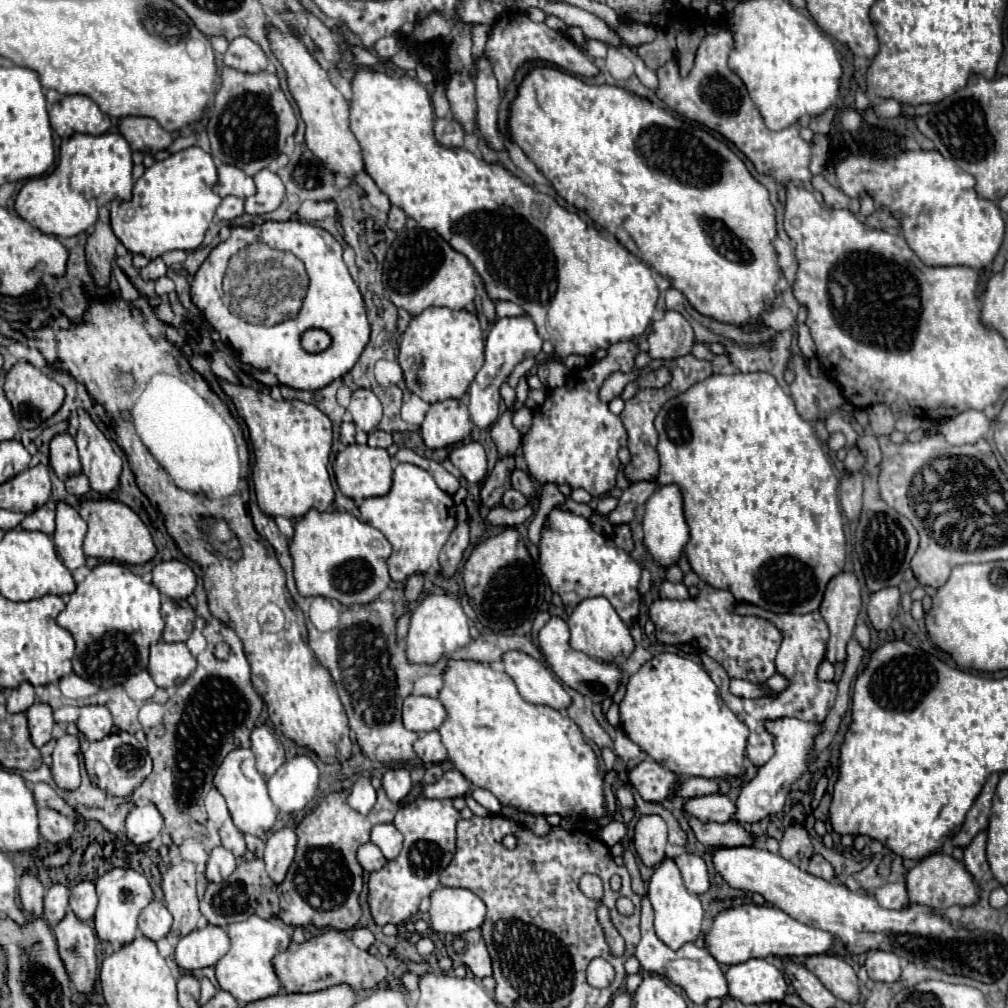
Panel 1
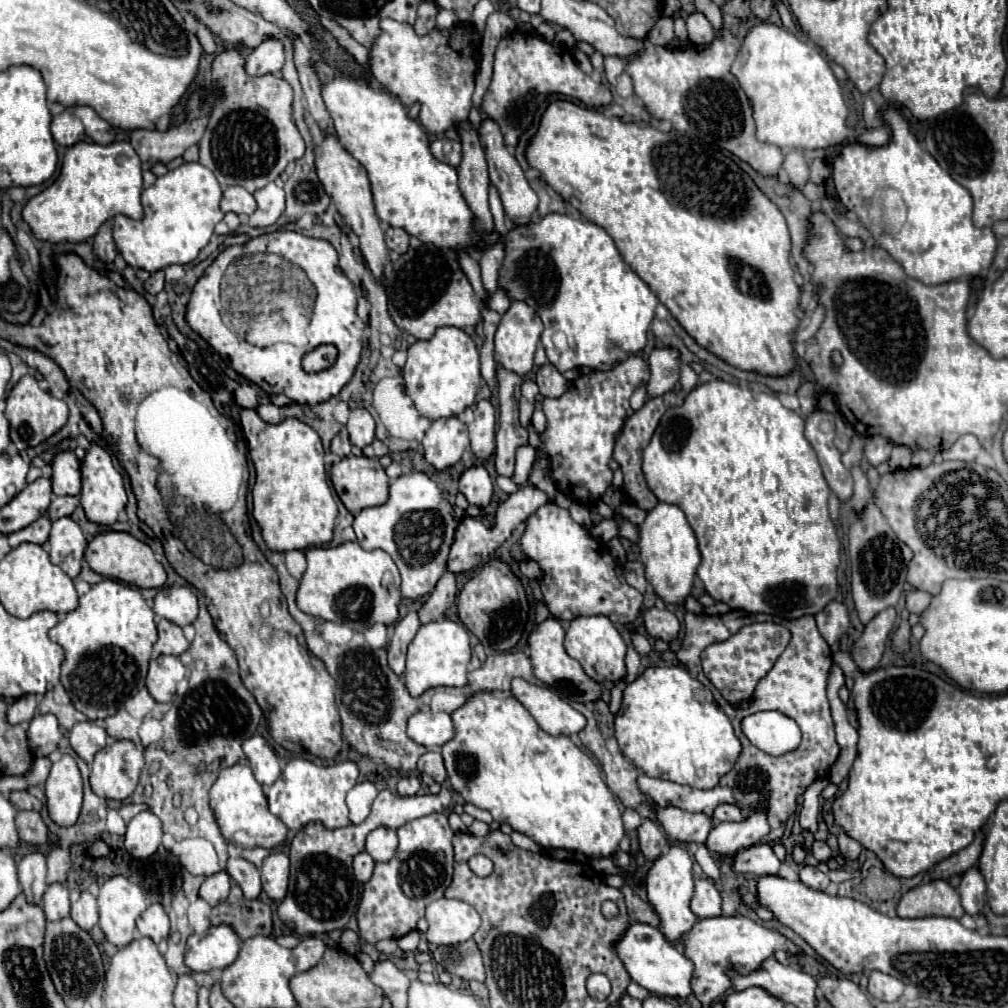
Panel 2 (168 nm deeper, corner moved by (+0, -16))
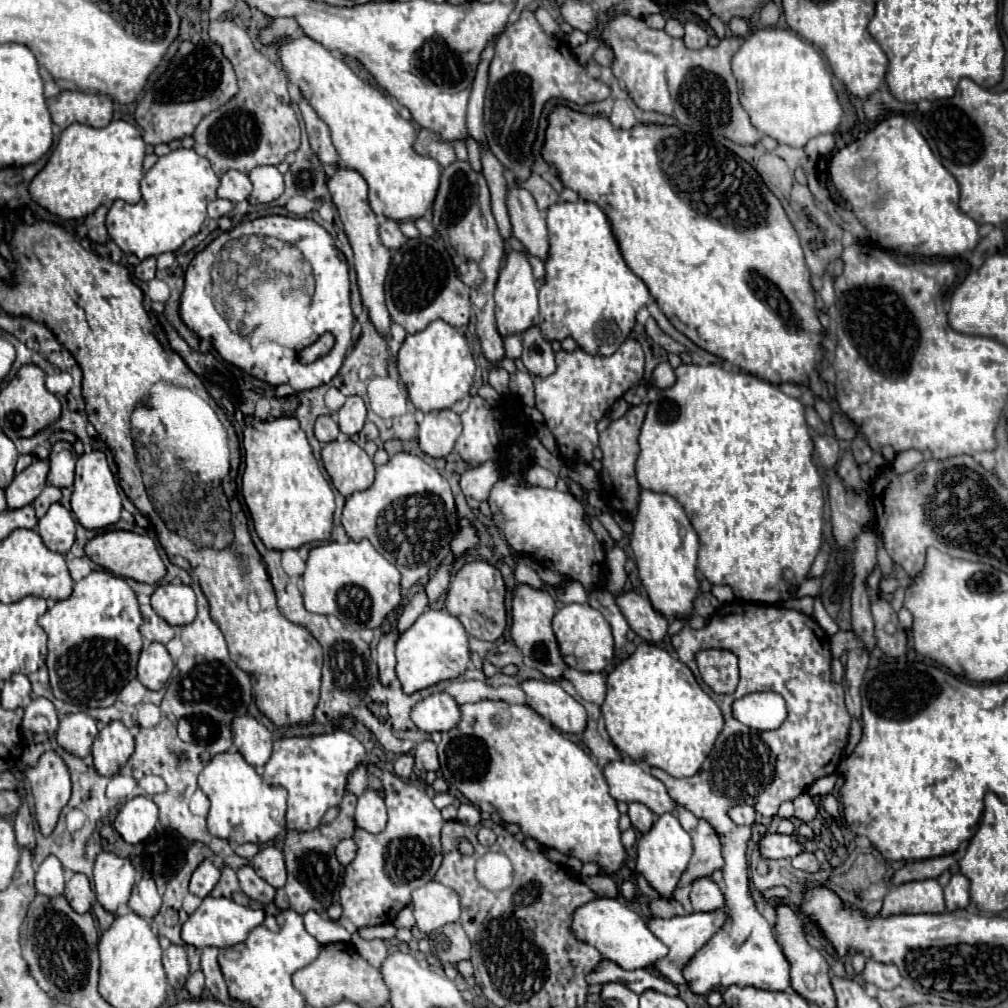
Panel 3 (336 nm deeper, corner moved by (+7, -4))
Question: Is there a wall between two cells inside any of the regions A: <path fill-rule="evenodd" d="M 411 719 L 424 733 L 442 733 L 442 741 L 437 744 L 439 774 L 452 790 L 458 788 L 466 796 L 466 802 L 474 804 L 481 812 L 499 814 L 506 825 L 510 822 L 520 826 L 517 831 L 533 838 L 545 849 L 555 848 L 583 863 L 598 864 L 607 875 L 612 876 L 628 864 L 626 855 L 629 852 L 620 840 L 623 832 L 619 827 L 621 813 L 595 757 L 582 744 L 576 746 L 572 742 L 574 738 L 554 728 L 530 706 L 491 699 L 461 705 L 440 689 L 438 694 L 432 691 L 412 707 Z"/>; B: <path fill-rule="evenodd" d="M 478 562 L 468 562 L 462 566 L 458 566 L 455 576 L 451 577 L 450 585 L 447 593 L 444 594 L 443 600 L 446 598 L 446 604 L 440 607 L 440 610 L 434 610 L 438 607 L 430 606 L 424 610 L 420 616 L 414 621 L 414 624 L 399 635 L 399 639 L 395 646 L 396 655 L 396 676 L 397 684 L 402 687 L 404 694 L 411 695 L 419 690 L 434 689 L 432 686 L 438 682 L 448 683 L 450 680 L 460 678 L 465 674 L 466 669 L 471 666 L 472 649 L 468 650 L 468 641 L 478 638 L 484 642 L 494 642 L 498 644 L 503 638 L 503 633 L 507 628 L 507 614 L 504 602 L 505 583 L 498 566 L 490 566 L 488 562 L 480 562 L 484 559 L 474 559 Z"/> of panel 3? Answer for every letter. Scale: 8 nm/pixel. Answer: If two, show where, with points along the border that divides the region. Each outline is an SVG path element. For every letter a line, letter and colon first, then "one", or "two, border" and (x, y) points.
A: two, border (461, 705), (460, 720), (455, 726), (442, 733)
B: two, border (443, 608), (461, 621), (463, 628), (471, 638)

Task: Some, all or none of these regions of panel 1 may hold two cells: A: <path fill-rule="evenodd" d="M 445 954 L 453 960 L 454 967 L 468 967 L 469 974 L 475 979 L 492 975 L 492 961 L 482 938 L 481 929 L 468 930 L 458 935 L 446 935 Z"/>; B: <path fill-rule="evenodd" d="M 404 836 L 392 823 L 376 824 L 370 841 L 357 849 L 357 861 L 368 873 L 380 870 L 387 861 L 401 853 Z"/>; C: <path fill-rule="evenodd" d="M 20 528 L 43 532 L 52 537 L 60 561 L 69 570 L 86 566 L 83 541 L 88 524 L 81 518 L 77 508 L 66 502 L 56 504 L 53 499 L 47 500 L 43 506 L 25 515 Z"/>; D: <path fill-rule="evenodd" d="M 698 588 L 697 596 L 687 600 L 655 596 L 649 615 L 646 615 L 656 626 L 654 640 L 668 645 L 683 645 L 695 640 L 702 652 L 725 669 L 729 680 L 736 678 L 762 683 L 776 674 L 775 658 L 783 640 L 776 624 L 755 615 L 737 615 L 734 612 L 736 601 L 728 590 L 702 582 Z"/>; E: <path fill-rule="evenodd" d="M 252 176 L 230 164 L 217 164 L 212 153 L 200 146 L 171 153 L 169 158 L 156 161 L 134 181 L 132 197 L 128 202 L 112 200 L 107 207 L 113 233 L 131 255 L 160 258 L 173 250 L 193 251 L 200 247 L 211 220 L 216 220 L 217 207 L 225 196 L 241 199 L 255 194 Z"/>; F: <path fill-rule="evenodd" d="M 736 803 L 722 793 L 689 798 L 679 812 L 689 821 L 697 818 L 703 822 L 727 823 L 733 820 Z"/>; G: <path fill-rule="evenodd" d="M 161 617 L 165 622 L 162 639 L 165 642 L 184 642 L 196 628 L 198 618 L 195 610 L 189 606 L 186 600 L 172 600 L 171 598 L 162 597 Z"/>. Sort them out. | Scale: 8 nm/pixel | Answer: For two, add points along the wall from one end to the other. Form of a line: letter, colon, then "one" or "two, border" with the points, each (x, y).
A: one
B: two, border (369, 841), (379, 850), (387, 860)
C: two, border (56, 504), (55, 526), (51, 534), (52, 536)
D: one
E: two, border (217, 164), (217, 181), (212, 189), (222, 198)
F: one
G: one

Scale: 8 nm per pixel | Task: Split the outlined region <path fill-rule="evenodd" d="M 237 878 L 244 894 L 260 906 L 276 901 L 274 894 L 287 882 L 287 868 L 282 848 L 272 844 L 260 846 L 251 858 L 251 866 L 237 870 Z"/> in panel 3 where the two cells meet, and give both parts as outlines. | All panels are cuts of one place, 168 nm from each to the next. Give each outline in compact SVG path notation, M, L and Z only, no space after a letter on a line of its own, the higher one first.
M273 843L260 846L259 852L251 858L251 867L260 878L279 891L287 882L284 853Z
M251 866L239 868L237 878L244 894L250 897L252 903L264 906L277 900L274 894L278 895L279 890L270 886L263 878L260 878Z

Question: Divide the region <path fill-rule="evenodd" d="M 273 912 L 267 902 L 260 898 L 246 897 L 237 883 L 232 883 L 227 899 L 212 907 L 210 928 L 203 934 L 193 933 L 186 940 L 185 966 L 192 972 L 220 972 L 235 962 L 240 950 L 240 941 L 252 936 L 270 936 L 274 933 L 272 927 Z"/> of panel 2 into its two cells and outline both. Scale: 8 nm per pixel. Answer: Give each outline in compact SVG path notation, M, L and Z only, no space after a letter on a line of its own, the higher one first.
M232 883L227 899L212 907L210 927L226 924L243 941L252 936L270 936L273 912L267 902L260 898L246 897L237 883Z
M226 924L210 927L203 934L193 933L186 940L185 966L192 972L220 972L235 962L240 939Z

